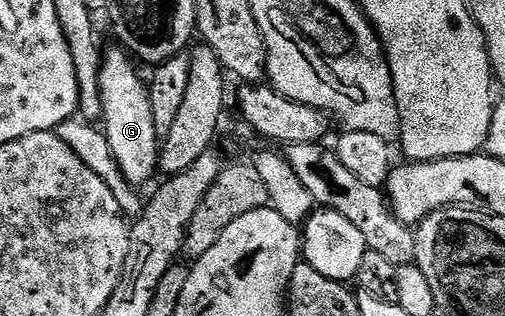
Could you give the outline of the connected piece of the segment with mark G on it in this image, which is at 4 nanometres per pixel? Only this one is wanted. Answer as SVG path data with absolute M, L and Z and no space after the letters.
M113 45L109 52L106 50L102 54L99 85L103 101L103 132L111 153L123 177L131 184L140 185L153 174L158 174L159 136L155 129L155 117L151 117L149 88L143 75L141 79L136 66L138 64L120 46Z

